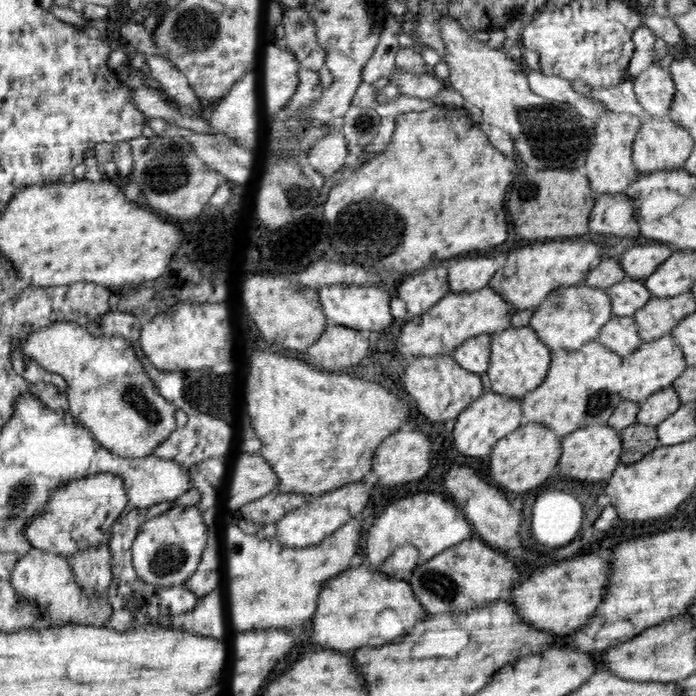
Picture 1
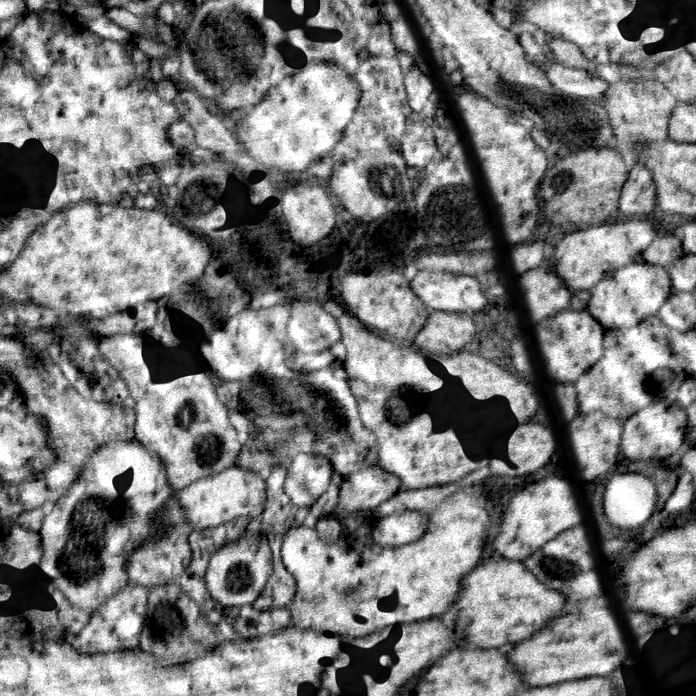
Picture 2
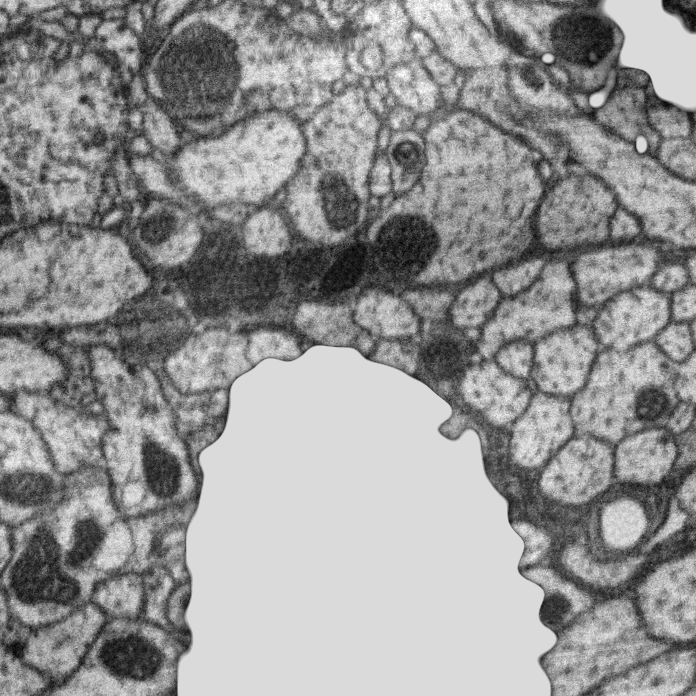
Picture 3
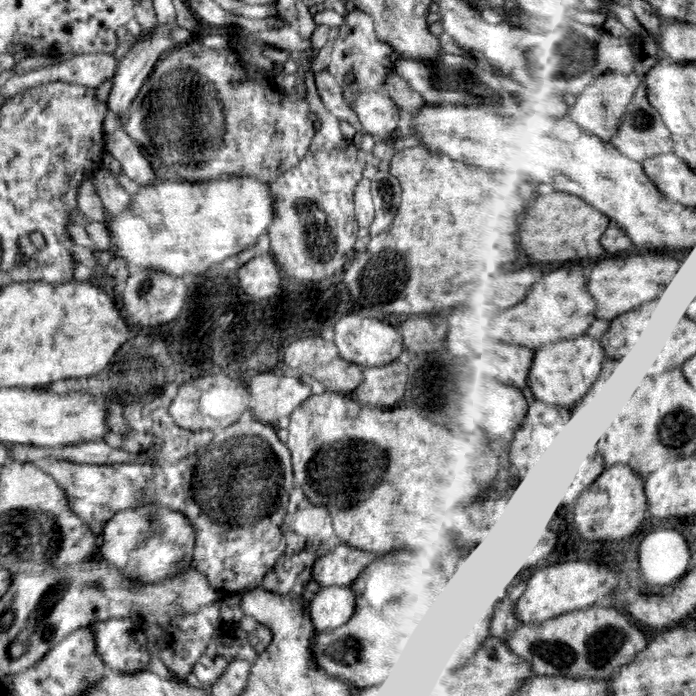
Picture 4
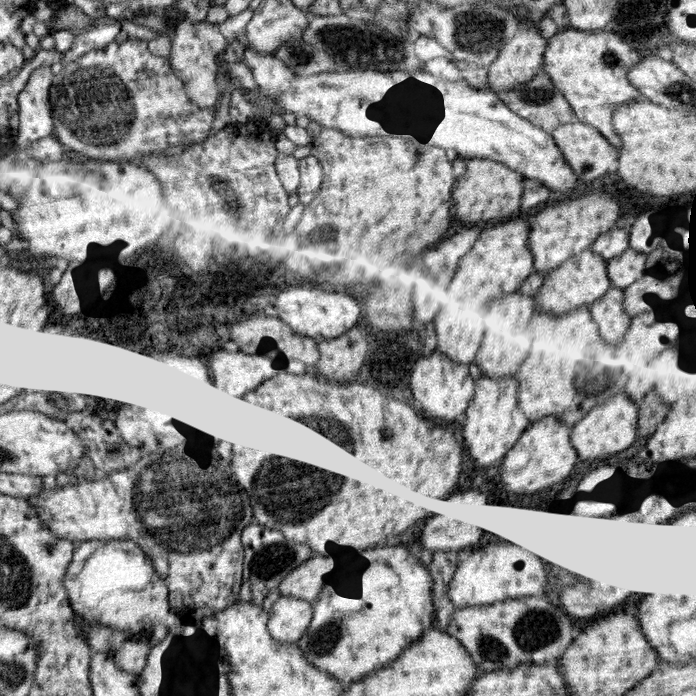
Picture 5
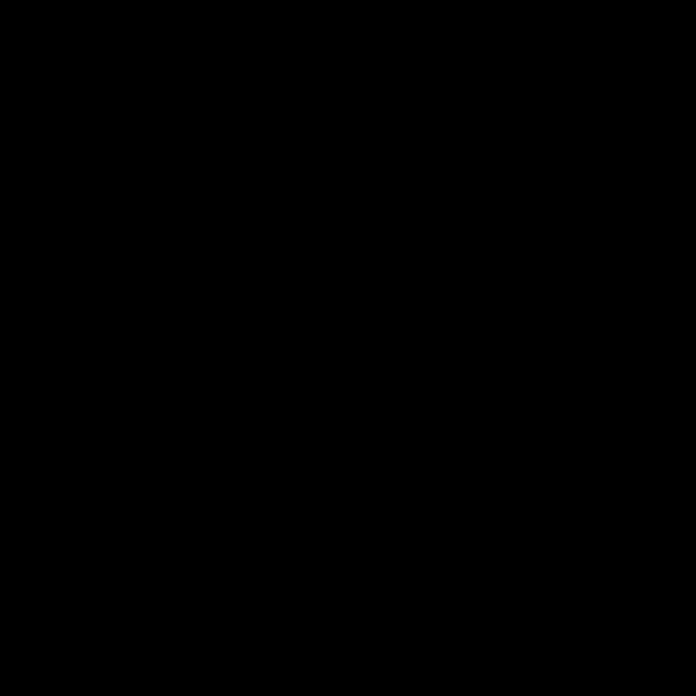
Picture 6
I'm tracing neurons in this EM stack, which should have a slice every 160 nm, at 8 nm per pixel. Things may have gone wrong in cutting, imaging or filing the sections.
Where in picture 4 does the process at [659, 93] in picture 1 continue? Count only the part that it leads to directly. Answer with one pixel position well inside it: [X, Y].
[642, 134]

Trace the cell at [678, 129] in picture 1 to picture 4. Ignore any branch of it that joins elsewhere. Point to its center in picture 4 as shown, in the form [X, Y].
[674, 178]

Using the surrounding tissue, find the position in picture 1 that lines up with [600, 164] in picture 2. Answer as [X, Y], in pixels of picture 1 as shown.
[558, 174]

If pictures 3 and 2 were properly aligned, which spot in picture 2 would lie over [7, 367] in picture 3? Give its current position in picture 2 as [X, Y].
[40, 361]

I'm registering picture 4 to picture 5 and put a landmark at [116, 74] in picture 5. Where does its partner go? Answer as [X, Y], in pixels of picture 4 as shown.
[202, 85]

